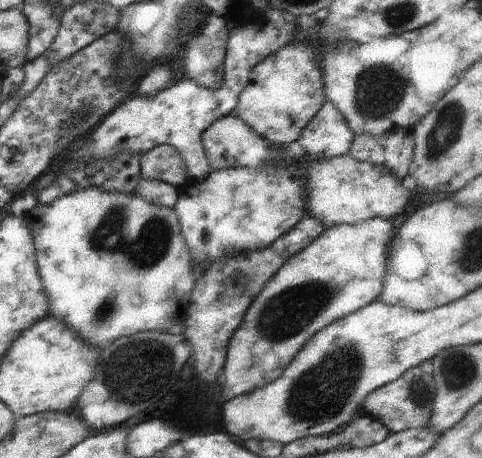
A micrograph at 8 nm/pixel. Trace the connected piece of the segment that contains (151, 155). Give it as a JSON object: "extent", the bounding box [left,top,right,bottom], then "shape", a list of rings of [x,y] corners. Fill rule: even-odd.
{"extent":[139,145,188,190],"shape":[[[158,145],[139,156],[141,178],[168,183],[173,190],[184,183],[188,176],[182,156],[176,147]]]}

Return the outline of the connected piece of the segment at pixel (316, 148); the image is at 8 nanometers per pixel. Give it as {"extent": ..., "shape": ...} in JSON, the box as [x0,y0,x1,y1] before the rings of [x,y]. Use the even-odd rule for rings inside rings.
{"extent":[297,100,354,160],"shape":[[[326,100],[297,141],[306,150],[307,158],[326,160],[346,155],[354,136],[341,112],[332,101]]]}

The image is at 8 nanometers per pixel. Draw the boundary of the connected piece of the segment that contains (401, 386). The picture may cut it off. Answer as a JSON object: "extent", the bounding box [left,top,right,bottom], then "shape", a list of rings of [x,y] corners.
{"extent":[362,365,436,433],"shape":[[[421,365],[409,368],[400,378],[390,381],[366,396],[362,407],[370,417],[378,419],[392,433],[408,428],[427,428],[432,418],[433,400],[436,396],[433,374],[426,373]]]}

